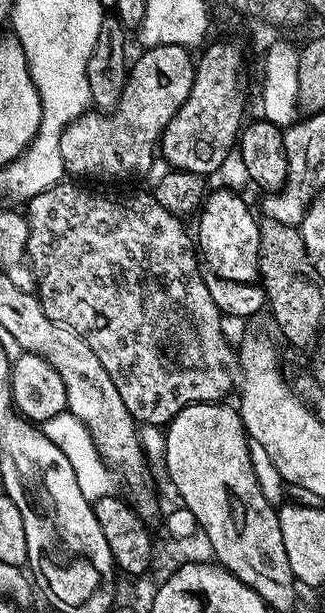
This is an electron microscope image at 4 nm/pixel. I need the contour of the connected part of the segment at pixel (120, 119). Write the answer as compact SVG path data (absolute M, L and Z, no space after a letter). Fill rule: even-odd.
M178 45L147 47L142 53L129 69L118 108L109 112L85 111L62 134L59 148L69 175L80 176L82 180L102 176L124 178L151 170L161 135L178 108L189 98L196 75L196 62L187 47Z

